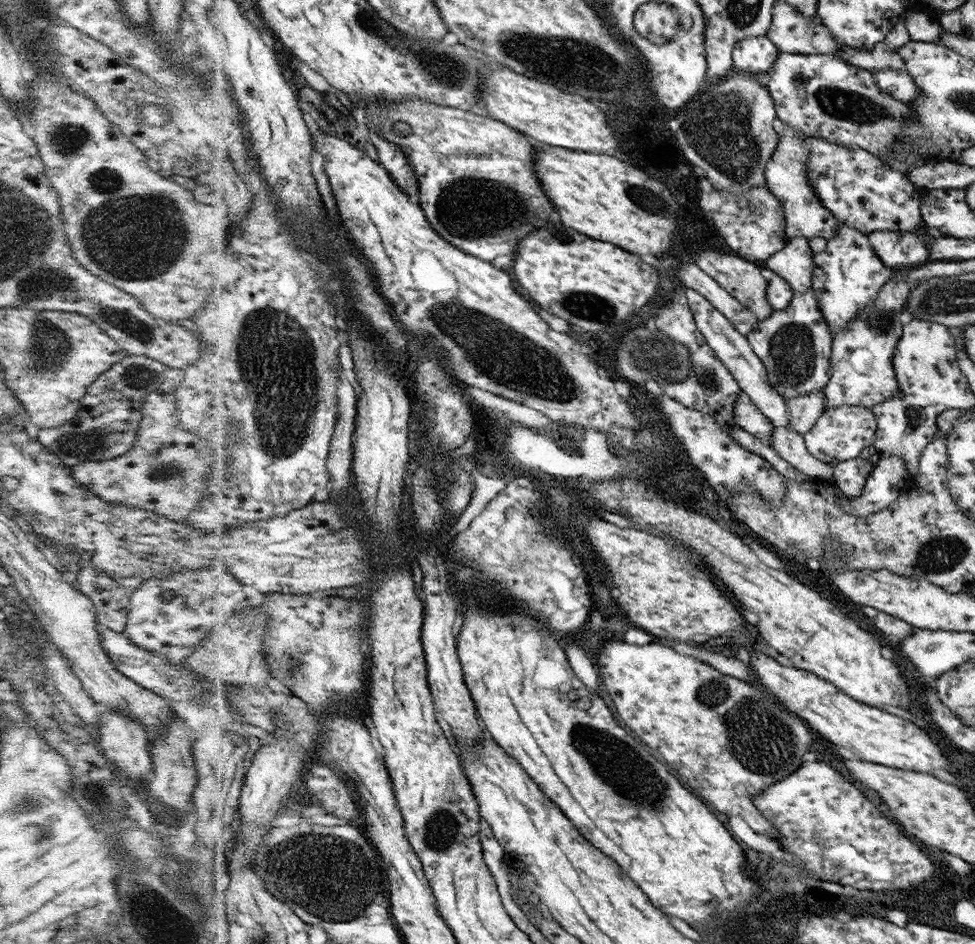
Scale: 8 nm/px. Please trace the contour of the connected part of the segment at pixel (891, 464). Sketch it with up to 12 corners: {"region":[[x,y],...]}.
{"region":[[882,456],[848,514],[867,516],[896,501],[914,479],[899,456]]}

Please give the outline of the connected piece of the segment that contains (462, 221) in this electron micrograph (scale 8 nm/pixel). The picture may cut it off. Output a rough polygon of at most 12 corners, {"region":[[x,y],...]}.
{"region":[[370,104],[418,202],[480,260],[559,219],[536,142],[484,113]]}

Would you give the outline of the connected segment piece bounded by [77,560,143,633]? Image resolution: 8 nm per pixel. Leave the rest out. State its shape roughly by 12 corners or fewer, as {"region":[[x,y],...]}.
{"region":[[86,560],[79,592],[97,624],[122,633],[142,577],[112,578]]}

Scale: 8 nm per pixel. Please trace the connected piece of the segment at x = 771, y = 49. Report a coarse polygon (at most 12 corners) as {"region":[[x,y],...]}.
{"region":[[768,36],[733,48],[733,72],[760,74],[779,50]]}

